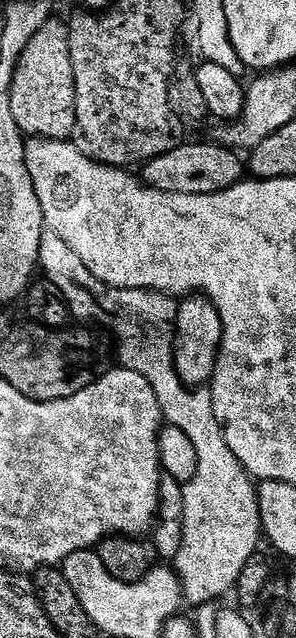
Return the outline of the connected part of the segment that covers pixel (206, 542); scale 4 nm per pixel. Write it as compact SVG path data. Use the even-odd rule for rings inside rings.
M53 233L43 234L42 244L38 250L38 267L41 274L45 278L52 281L52 285L56 285L56 289L60 289L60 293L64 293L64 297L70 306L71 316L75 320L83 319L83 324L94 325L90 323L99 323L102 327L107 327L108 330L114 334L113 342L116 344L116 359L121 366L132 369L136 373L140 373L140 377L144 377L148 381L148 385L152 385L152 389L156 393L156 401L160 401L160 409L162 410L163 420L169 426L180 429L184 433L188 433L188 441L192 441L192 449L196 449L196 457L198 458L198 472L185 483L182 488L182 504L184 505L184 513L182 514L182 548L180 553L175 559L172 560L173 570L178 573L178 580L182 582L182 590L184 592L184 599L187 604L191 603L191 608L197 609L206 604L217 604L218 599L222 599L226 594L233 592L238 585L238 578L248 565L248 561L255 558L259 554L258 542L263 542L264 532L262 530L262 514L260 513L260 501L258 500L258 489L255 480L251 479L250 474L244 469L244 465L240 463L236 457L236 453L228 447L228 441L222 432L220 421L216 421L216 413L212 405L212 397L209 390L206 389L191 389L183 383L180 376L178 376L177 369L174 368L174 318L178 316L178 308L175 300L169 295L162 295L158 291L140 291L138 289L116 289L104 285L104 281L100 281L96 277L92 277L92 273L84 266L84 261L80 261L80 257L76 257L76 253L72 253L72 249L68 249L68 245L64 245L64 241L59 235Z

